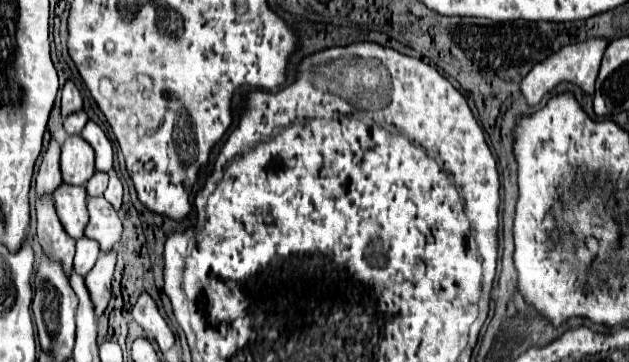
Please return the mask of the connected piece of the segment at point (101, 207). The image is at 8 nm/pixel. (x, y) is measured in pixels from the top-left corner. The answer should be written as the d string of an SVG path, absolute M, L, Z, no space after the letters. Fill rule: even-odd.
M103 196L87 198L87 210L89 210L89 222L85 226L85 236L97 240L101 252L117 248L123 230L117 210Z

